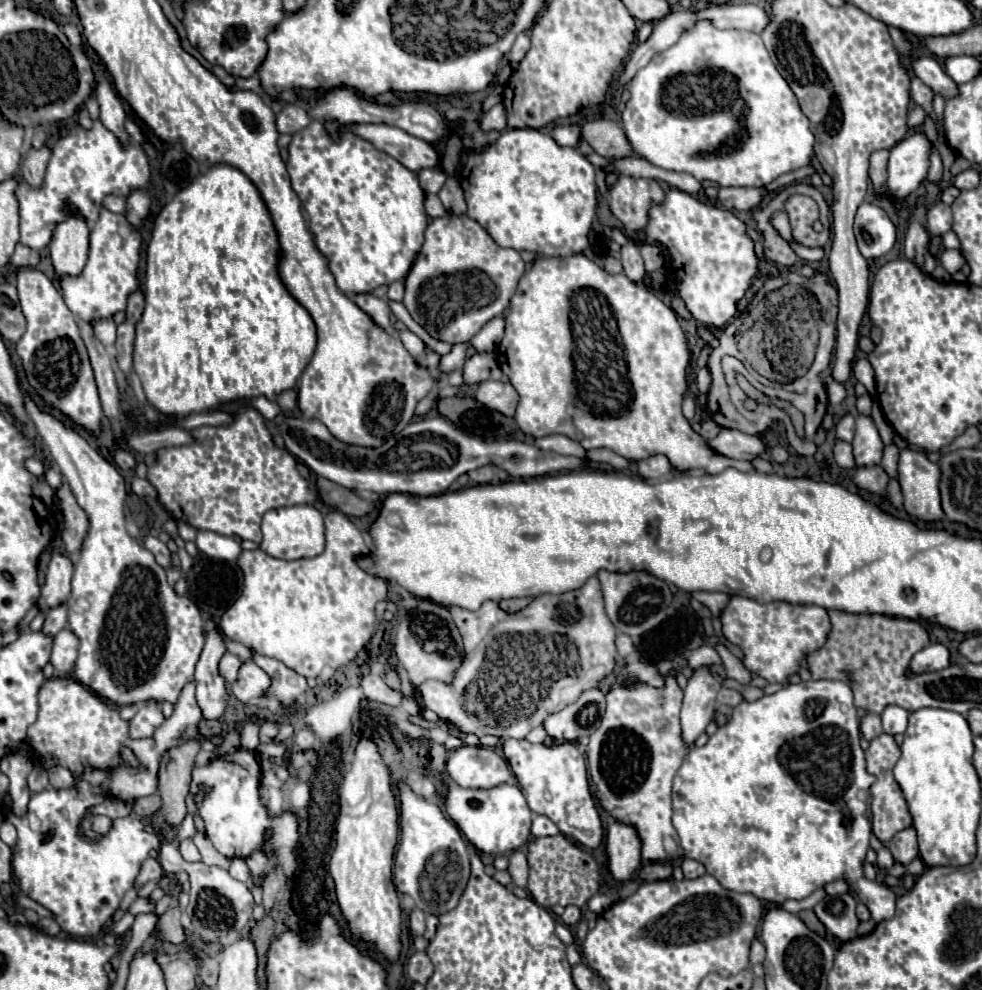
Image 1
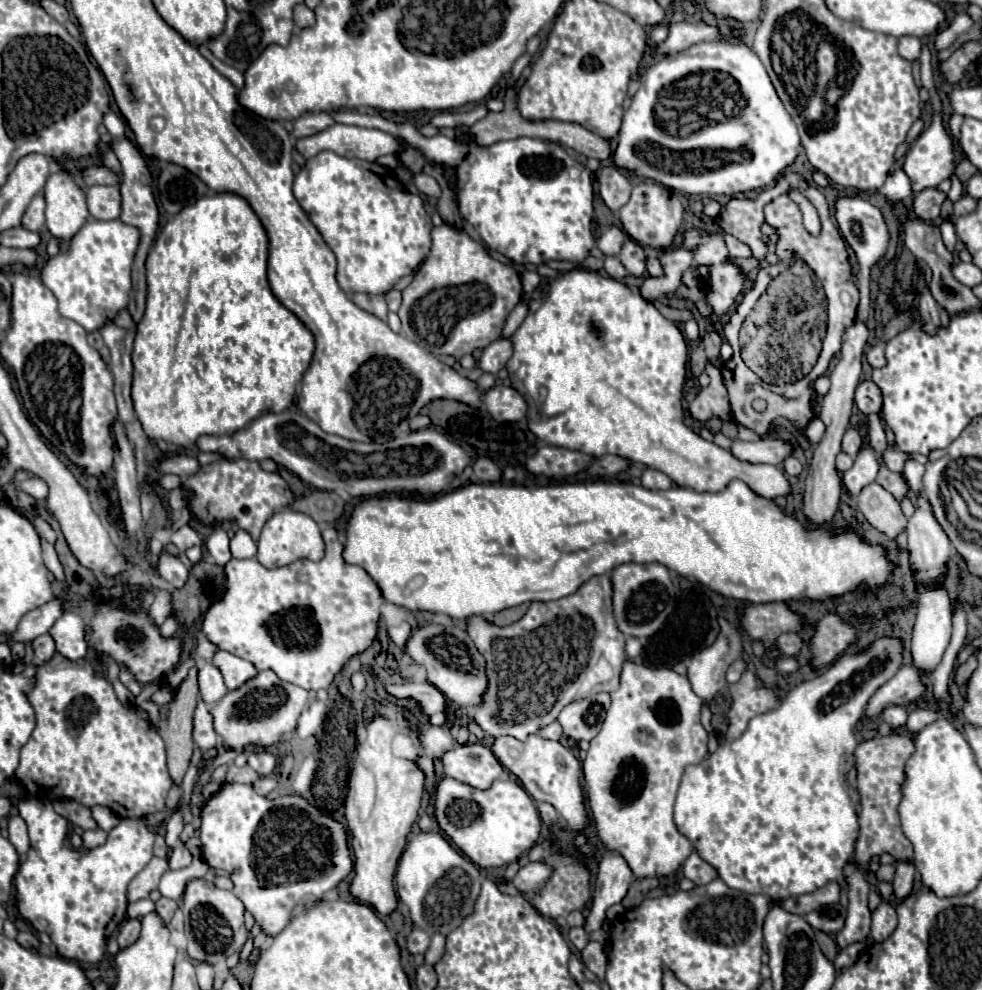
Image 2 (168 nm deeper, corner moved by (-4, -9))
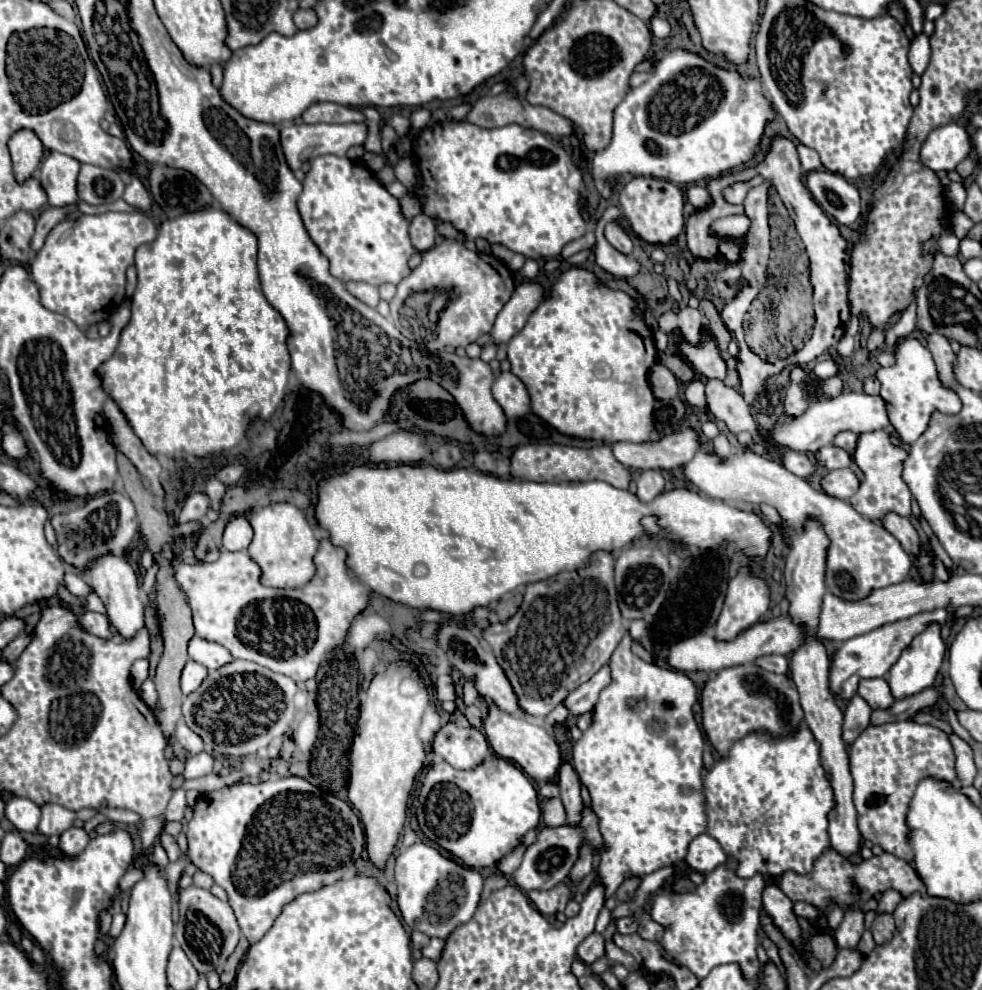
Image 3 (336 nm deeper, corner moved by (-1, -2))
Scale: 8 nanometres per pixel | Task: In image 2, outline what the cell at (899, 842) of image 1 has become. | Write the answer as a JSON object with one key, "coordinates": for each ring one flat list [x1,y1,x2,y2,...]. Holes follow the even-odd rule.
{"coordinates":[[898,862,896,864,896,878,892,882,894,896,898,900,904,900,912,892,912,880,914,880,914,864,912,862]]}

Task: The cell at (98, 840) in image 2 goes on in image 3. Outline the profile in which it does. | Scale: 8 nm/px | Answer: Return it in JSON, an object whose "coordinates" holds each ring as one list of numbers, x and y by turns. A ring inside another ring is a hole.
{"coordinates":[[71,827,67,831,61,833,61,841,59,841,59,849,67,855,67,857,73,857,77,853,81,853,89,843,89,835,85,829,79,829,79,827]]}

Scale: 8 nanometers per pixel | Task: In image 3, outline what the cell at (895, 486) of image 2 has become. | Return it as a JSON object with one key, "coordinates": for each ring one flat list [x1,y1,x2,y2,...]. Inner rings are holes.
{"coordinates":[[881,429,881,431,869,431,869,433,859,435,853,461,863,471,865,479,863,479,859,491,851,497,851,505,861,515,879,523,879,519,889,511,899,513,903,517,907,517,911,513,911,491,909,491,907,483,903,481,905,459,907,459,907,451,903,447,895,447,893,443,889,443,887,431]]}

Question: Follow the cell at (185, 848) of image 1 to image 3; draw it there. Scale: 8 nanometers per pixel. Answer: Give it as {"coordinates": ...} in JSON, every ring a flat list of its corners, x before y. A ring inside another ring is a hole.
{"coordinates":[[161,833,161,845,165,847,165,851,167,851,167,855,169,855,169,861,177,861,177,859,179,859,181,851,179,851,179,845,177,845,175,837]]}

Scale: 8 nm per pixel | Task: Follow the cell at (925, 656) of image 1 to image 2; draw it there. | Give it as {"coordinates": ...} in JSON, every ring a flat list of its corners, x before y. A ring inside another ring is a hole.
{"coordinates":[[902,666,876,694,868,700,864,708,866,718,876,718,886,706,908,706,912,700,924,694,922,676,912,666]]}

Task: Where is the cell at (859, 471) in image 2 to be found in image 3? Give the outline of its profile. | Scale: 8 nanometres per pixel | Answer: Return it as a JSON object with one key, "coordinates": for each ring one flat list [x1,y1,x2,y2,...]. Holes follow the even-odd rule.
{"coordinates":[[845,467,845,469,829,471,829,473,821,479,821,487,823,487,823,491,825,491,827,495,847,501,847,499,859,489,859,479,857,479,853,467]]}

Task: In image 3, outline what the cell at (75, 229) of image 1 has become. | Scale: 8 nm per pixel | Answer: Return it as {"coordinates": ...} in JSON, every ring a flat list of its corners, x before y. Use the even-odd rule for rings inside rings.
{"coordinates":[[51,151,39,169,39,181,47,193,49,207,71,207,79,201,77,195,77,175,81,163,69,155]]}

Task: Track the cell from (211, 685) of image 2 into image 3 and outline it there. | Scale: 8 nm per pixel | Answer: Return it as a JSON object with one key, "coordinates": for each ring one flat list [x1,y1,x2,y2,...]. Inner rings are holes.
{"coordinates":[[189,661,183,669,183,675,181,675,181,689,183,689,183,695,189,695,193,693,201,683,203,679,207,677,207,669,195,661]]}

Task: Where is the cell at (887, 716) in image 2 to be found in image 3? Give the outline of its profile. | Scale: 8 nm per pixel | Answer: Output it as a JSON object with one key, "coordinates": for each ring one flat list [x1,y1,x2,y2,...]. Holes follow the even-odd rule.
{"coordinates":[[883,677,861,681,857,693,869,703,871,709,889,709,895,701,893,695,891,695,889,683]]}

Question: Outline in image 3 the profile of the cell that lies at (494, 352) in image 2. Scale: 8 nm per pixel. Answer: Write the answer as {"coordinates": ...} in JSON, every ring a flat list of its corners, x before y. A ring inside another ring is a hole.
{"coordinates":[[531,281,521,283,521,285,517,283,513,297,505,305,505,309,497,315,497,321,491,329,491,343,507,345,509,339,523,329,527,317,539,305,541,297,543,297,541,285,531,283]]}

